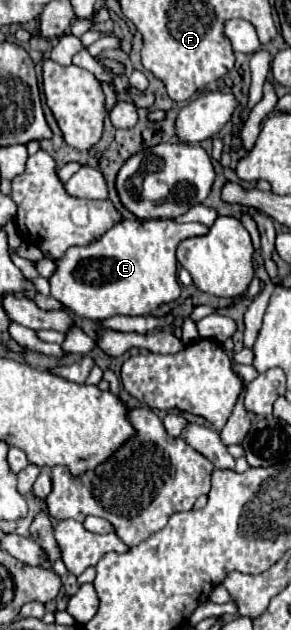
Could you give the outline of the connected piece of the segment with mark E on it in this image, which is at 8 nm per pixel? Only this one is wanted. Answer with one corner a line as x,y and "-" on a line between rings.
131,219
121,221
89,247
69,247
65,255
57,261
57,271
51,275
51,295
71,313
81,319
107,319
113,315
149,315
163,303
171,303
179,297
181,287
177,281
177,243
185,237
205,235
207,227
201,223
177,223
171,219

